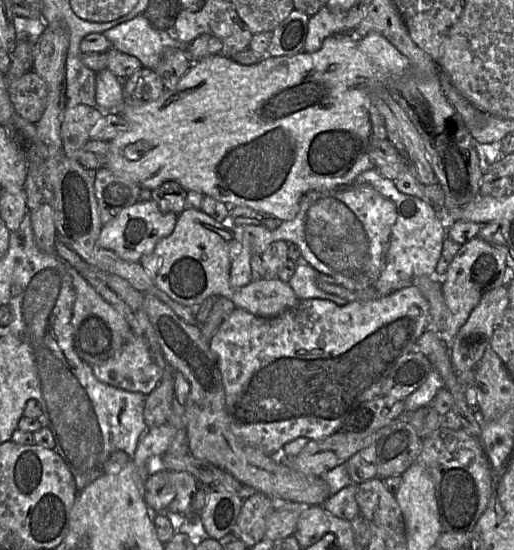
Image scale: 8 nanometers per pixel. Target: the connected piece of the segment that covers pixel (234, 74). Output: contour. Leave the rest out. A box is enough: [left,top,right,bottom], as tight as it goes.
[95,32,410,221]

